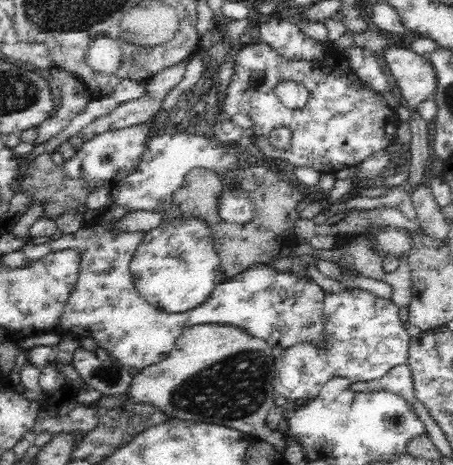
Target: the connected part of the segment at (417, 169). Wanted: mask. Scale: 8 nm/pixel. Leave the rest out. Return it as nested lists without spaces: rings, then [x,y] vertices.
[[[415,111],[415,114],[409,117],[408,124],[412,131],[412,140],[408,148],[408,169],[409,177],[403,182],[405,193],[411,195],[411,191],[415,189],[415,185],[427,183],[425,169],[434,158],[429,154],[429,122],[423,121],[421,114]]]

